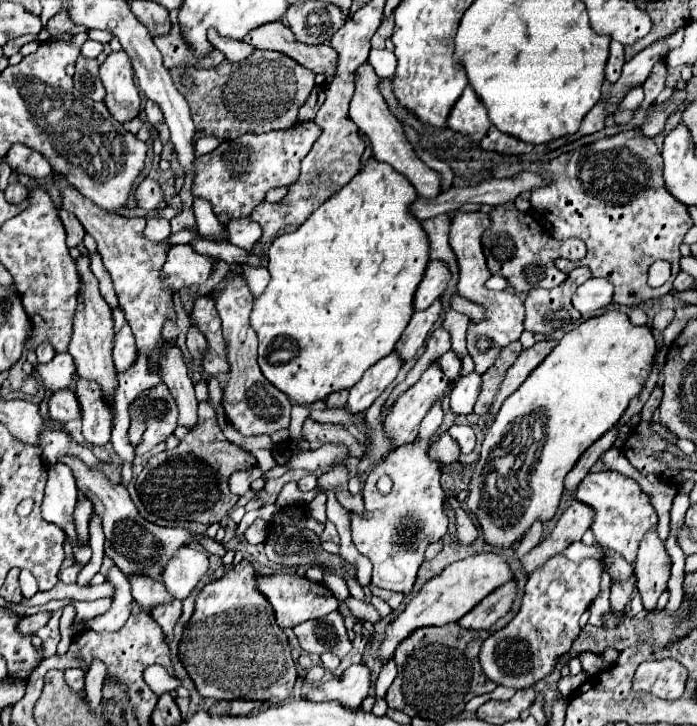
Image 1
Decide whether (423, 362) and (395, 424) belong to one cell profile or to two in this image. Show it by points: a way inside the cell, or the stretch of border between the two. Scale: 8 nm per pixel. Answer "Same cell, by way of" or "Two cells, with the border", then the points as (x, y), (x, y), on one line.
Two cells, with the border (385, 411), (388, 411), (393, 406), (399, 395), (402, 395), (411, 385), (419, 381), (421, 375), (429, 368), (431, 363), (438, 360)

